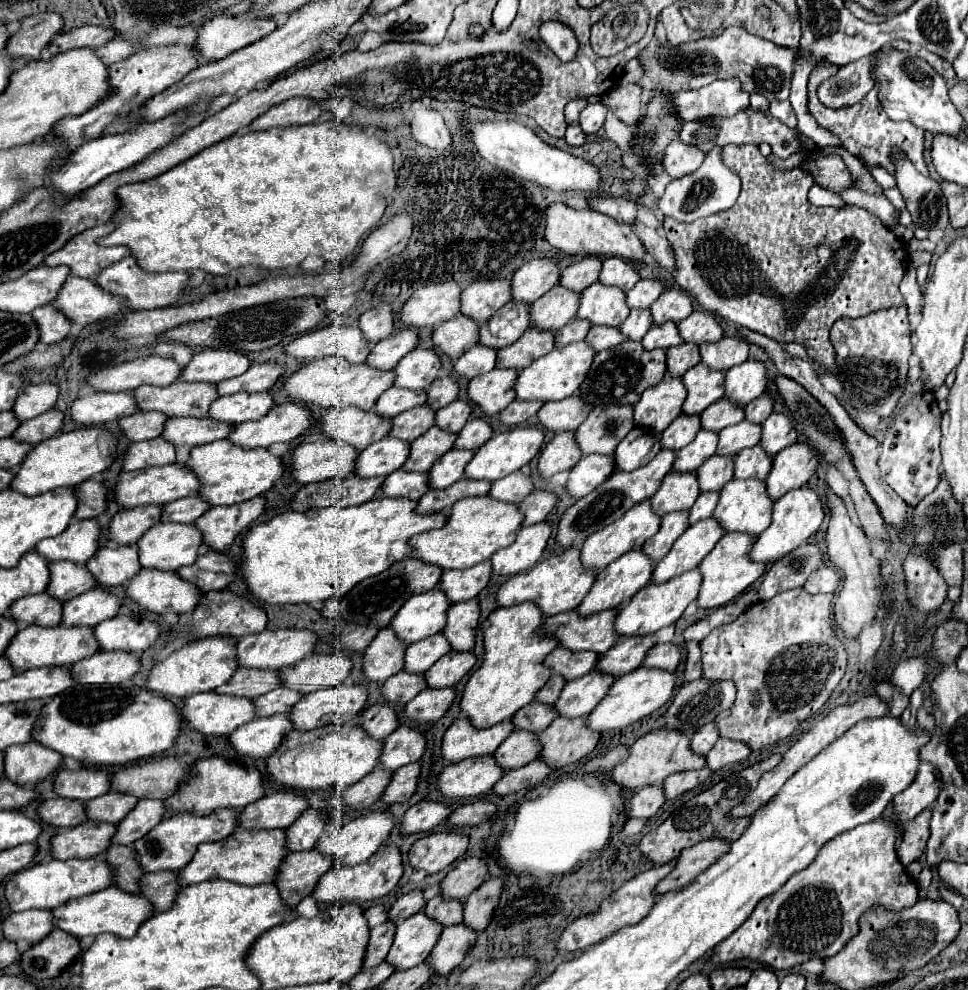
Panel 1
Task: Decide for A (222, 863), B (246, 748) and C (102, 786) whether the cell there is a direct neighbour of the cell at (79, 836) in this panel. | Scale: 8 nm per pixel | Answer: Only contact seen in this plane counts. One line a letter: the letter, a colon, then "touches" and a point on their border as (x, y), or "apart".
A: apart
B: apart
C: apart

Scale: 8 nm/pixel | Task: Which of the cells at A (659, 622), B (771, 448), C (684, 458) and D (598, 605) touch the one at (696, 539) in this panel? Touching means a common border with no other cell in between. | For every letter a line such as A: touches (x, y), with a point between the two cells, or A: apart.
A: touches (672, 578)
B: apart
C: apart
D: touches (651, 572)

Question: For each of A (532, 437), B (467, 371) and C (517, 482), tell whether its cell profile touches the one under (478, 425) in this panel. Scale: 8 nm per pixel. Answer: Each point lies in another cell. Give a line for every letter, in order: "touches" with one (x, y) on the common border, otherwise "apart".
A: touches (483, 444)
B: apart
C: apart

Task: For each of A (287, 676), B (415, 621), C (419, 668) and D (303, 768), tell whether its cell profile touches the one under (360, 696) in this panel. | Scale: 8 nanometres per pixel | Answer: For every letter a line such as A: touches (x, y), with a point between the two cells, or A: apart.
A: touches (325, 687)
B: apart
C: apart
D: touches (317, 728)

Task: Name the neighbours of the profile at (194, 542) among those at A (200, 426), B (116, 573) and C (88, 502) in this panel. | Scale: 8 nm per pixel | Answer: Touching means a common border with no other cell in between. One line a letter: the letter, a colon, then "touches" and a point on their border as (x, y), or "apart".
A: apart
B: touches (137, 556)
C: apart

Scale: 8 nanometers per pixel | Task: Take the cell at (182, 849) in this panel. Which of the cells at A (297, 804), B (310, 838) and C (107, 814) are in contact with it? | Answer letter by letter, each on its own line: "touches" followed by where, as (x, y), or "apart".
A: touches (237, 818)
B: apart
C: apart

